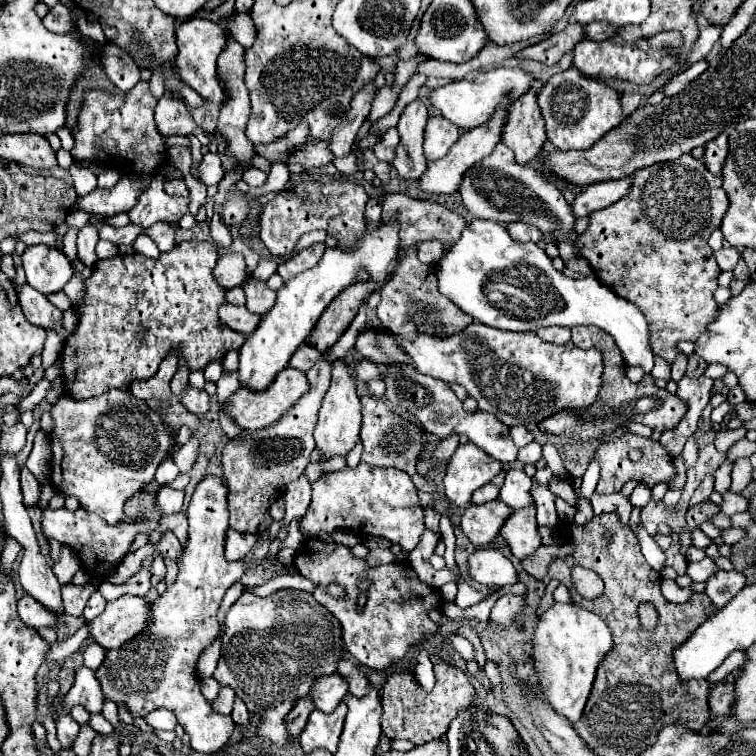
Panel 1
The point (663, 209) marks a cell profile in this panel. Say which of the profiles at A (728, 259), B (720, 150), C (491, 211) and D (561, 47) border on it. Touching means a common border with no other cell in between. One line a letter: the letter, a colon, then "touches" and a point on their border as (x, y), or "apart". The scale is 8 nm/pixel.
A: touches (716, 262)
B: touches (708, 169)
C: touches (580, 256)
D: apart

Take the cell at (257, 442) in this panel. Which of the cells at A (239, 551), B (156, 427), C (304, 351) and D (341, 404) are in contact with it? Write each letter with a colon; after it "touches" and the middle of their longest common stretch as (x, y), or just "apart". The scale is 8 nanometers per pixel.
A: touches (243, 532)
B: apart
C: touches (315, 361)
D: touches (320, 406)

